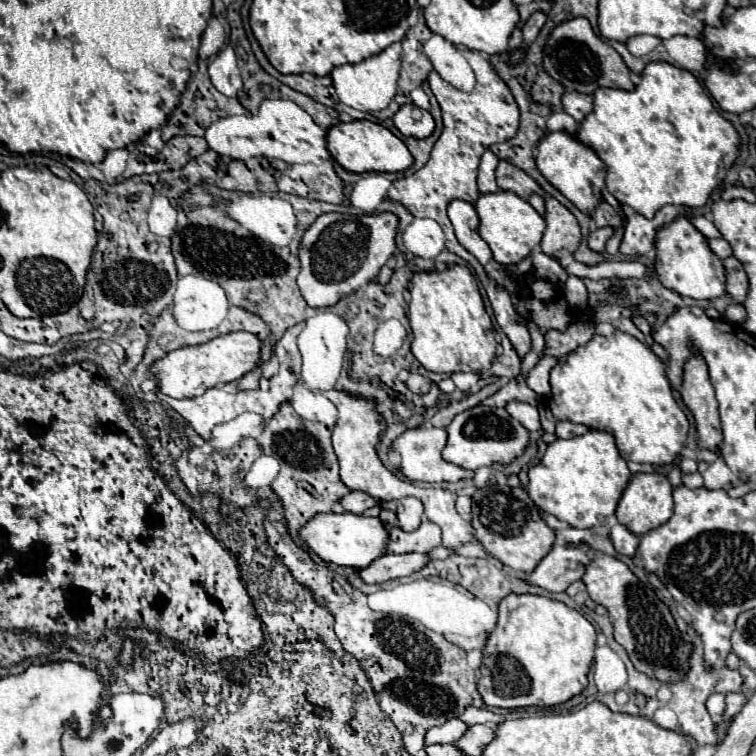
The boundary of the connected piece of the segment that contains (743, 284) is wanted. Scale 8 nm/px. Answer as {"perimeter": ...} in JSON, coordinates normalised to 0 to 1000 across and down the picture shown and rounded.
{"perimeter":[[[964,339],[956,344],[956,354],[962,362],[962,389],[972,397],[972,399],[983,399],[988,386],[991,386],[991,370],[988,362],[980,352],[980,347],[975,347],[972,339]]]}

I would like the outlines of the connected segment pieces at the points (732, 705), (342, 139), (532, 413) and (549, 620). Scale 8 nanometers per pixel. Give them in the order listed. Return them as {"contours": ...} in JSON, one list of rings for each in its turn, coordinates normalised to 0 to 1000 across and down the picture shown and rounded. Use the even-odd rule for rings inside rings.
{"contours":[[[[962,918],[959,921],[959,944],[956,944],[956,952],[967,952],[970,947],[975,947],[980,934],[985,931],[985,926],[988,926],[985,918]]],[[[467,159],[459,164],[446,164],[433,175],[433,196],[438,206],[462,228],[533,228],[546,217],[546,206],[522,177],[512,169],[485,161],[485,159]]],[[[679,529],[679,532],[671,532],[668,542],[676,548],[676,553],[681,553],[681,556],[684,556],[689,563],[694,563],[697,569],[705,569],[705,571],[708,571],[708,569],[716,566],[716,561],[713,561],[713,545],[710,545],[710,540],[702,537],[702,534]]],[[[673,786],[671,791],[665,791],[660,796],[660,820],[657,820],[657,831],[649,836],[649,849],[644,844],[644,852],[639,857],[639,881],[642,881],[642,892],[636,892],[636,899],[631,905],[634,910],[634,918],[639,923],[639,929],[644,934],[657,934],[657,937],[687,937],[687,934],[731,934],[731,931],[742,931],[742,929],[750,929],[753,923],[769,918],[774,910],[776,910],[776,892],[779,892],[779,884],[782,884],[782,876],[784,876],[784,862],[787,862],[787,831],[782,828],[782,823],[776,823],[763,807],[758,804],[750,804],[745,796],[734,796],[734,794],[726,794],[726,791],[718,791],[718,788],[705,788],[705,786]]]]}

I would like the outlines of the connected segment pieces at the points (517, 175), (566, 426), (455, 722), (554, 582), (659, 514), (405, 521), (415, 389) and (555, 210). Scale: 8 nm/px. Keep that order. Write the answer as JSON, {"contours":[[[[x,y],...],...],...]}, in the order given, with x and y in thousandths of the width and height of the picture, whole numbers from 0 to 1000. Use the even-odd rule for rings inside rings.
{"contours":[[[[663,212],[657,220],[657,243],[663,251],[681,254],[692,265],[700,265],[702,257],[721,259],[718,249],[700,230],[694,230],[689,222],[684,222],[668,212]]],[[[737,558],[737,579],[761,579],[761,577],[769,577],[774,574],[779,566],[776,563],[769,563],[769,561],[758,561],[758,558]]],[[[597,950],[594,955],[583,958],[583,960],[573,960],[570,966],[565,966],[562,971],[562,984],[594,984],[607,979],[615,971],[618,960],[607,952],[607,950]]],[[[769,720],[769,722],[731,722],[729,730],[708,749],[708,754],[697,759],[694,770],[702,775],[721,778],[726,783],[747,783],[755,770],[769,767],[769,762],[774,759],[774,749],[779,743],[782,743],[779,722],[774,722],[774,720]]],[[[837,627],[837,632],[832,635],[819,669],[816,669],[816,688],[829,696],[840,709],[851,709],[858,701],[880,693],[888,683],[890,683],[890,659],[888,659],[888,640],[880,630],[874,627]]],[[[528,659],[528,661],[515,661],[515,664],[504,664],[504,672],[512,672],[517,677],[522,677],[525,683],[525,696],[533,704],[546,704],[554,698],[557,688],[560,688],[560,669],[552,659]]],[[[544,495],[541,503],[538,503],[538,513],[546,521],[565,521],[567,519],[567,503],[557,495]]],[[[721,262],[724,304],[716,315],[716,331],[737,344],[755,339],[769,320],[769,302],[761,286],[734,262]]]]}

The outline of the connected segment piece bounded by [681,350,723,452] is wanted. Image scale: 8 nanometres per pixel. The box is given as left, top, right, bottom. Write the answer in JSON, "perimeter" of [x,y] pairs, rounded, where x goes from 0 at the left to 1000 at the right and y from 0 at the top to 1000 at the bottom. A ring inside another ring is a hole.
{"perimeter":[[[917,463],[914,474],[903,484],[901,526],[919,550],[925,593],[948,598],[951,587],[956,582],[951,545],[948,545],[948,529],[946,529],[946,516],[938,503],[935,481],[922,463]]]}

